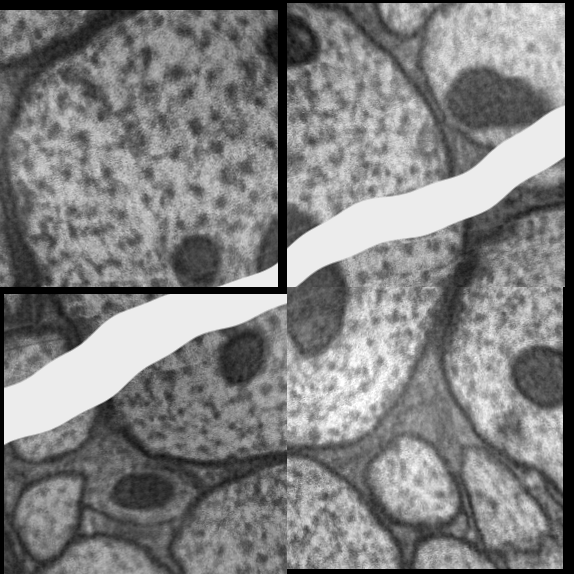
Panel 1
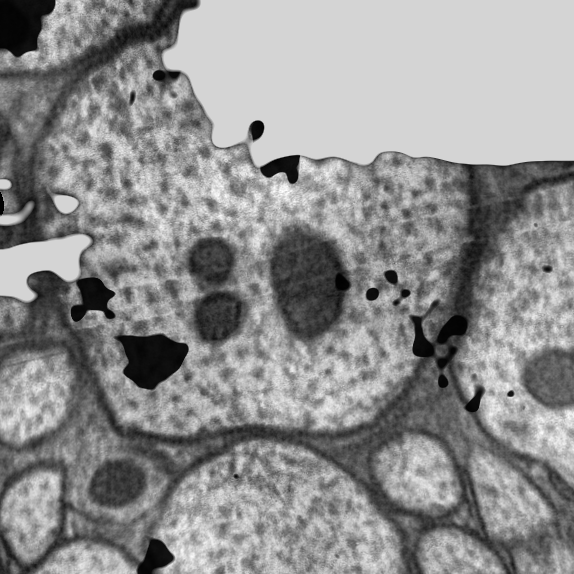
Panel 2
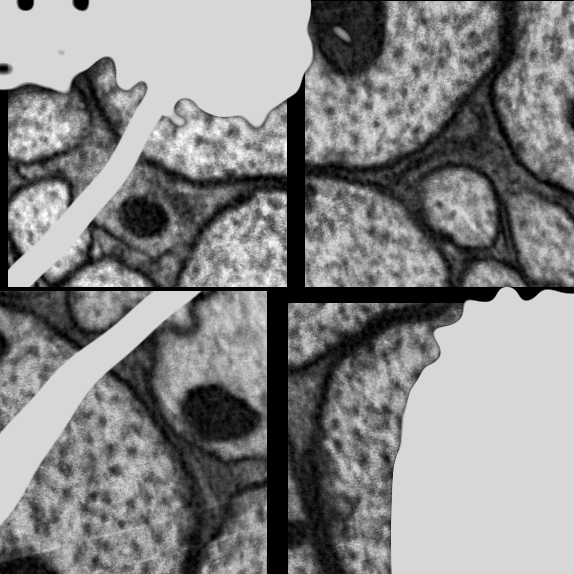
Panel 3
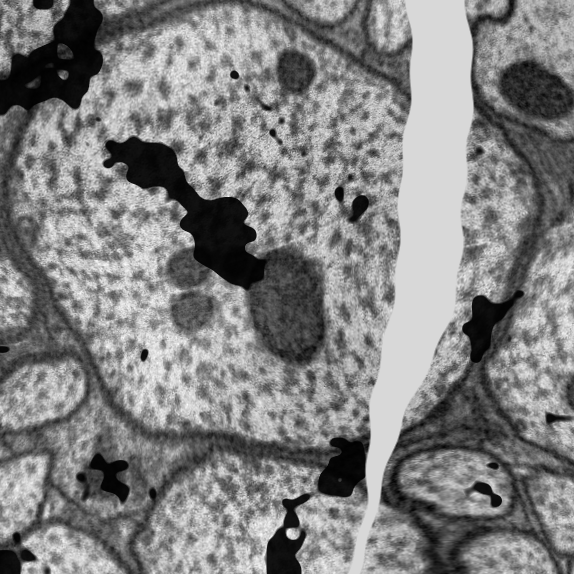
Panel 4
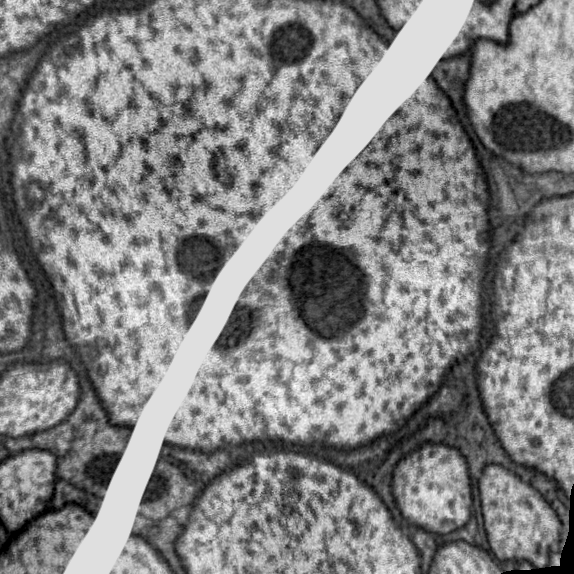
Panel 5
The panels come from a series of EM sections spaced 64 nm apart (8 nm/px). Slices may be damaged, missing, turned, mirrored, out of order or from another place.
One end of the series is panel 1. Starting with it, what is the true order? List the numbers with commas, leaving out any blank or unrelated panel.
1, 2, 5, 3, 4

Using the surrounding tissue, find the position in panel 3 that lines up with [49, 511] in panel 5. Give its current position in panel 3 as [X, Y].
[88, 262]

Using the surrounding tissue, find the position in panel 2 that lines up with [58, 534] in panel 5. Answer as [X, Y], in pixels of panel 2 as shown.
[72, 567]

